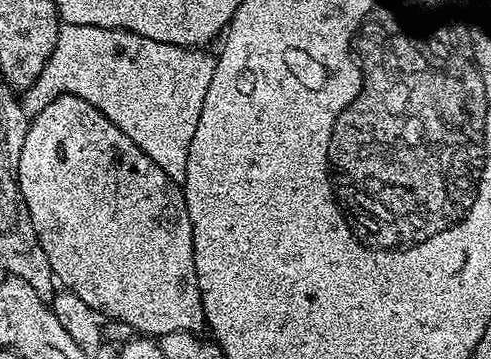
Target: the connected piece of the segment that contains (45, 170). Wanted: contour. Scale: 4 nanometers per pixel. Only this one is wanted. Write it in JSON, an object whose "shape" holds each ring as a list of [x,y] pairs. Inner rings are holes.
{"shape":[[[57,95],[42,113],[38,113],[30,120],[26,141],[20,150],[20,160],[18,161],[18,179],[22,189],[22,197],[26,201],[26,209],[30,213],[30,221],[34,225],[34,233],[38,233],[38,241],[42,245],[42,253],[46,253],[46,261],[50,261],[50,269],[55,282],[65,291],[73,291],[78,298],[86,301],[100,317],[105,320],[117,319],[120,323],[125,323],[128,327],[133,327],[133,332],[144,337],[161,337],[179,331],[199,332],[199,327],[205,326],[204,310],[202,309],[202,297],[198,289],[198,277],[194,269],[194,241],[192,240],[192,226],[190,225],[190,213],[186,209],[184,192],[181,184],[175,183],[118,125],[111,123],[104,114],[90,101],[82,101],[82,97],[73,95]]]}

